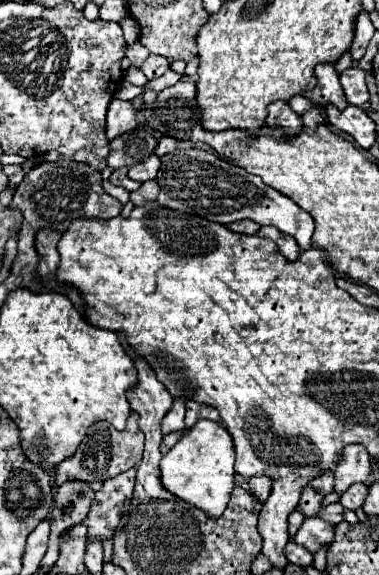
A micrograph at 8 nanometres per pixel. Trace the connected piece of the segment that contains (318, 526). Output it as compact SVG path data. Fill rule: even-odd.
M304 518L300 530L292 538L296 544L308 548L310 552L316 552L322 544L332 542L332 526L328 522L322 522L320 518Z

